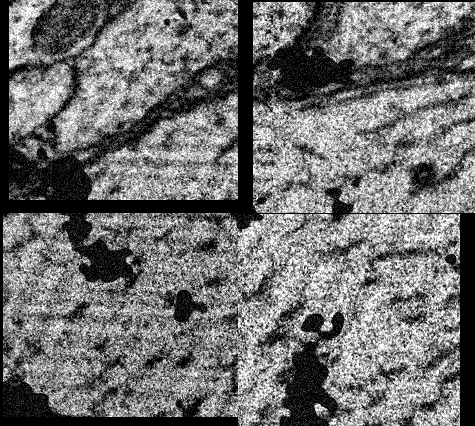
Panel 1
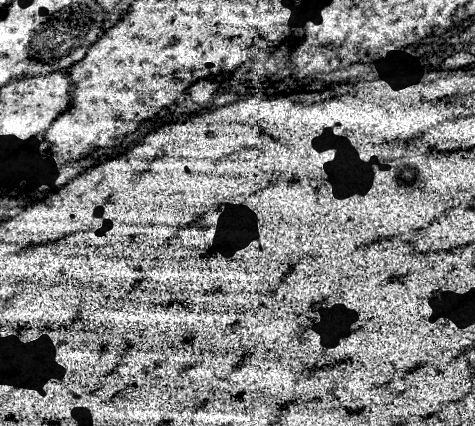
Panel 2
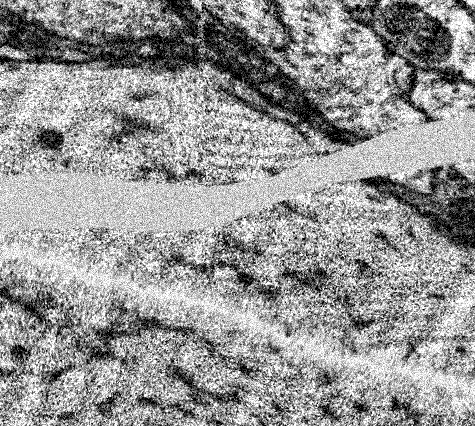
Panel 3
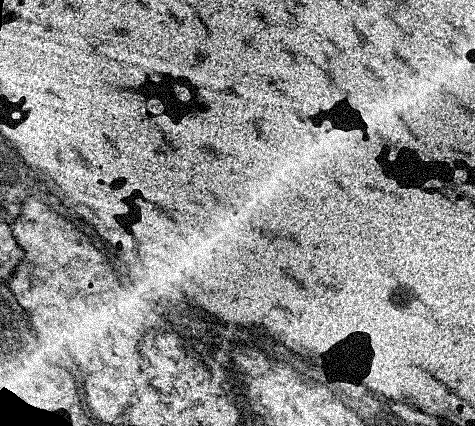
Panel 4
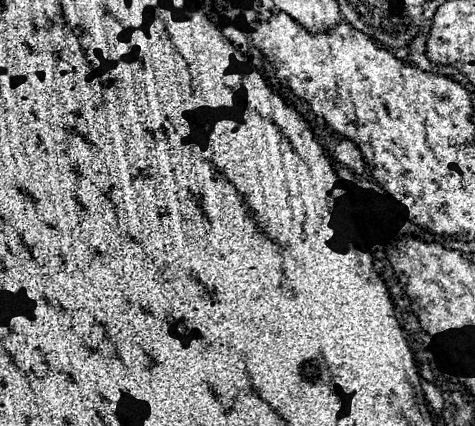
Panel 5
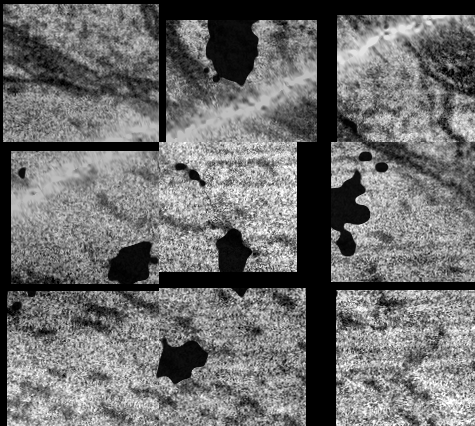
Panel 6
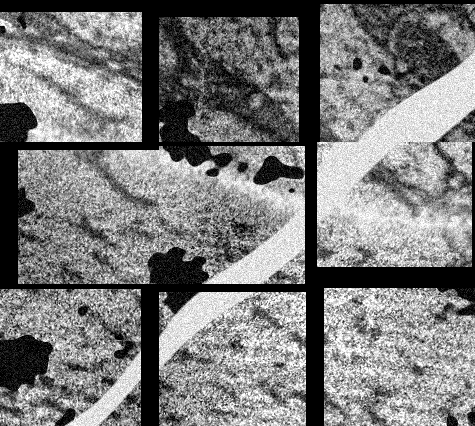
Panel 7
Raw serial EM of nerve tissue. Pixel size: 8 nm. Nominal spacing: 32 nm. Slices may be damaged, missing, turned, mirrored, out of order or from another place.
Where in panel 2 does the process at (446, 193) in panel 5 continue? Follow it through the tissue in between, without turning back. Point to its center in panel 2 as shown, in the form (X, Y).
(197, 21)

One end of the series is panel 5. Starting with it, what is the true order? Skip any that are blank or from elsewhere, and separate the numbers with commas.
5, 2, 1, 7, 6, 3, 4

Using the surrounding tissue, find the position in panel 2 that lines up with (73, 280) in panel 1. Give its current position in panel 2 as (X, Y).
(70, 289)

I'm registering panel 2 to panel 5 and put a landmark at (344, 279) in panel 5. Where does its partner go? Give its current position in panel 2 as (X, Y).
(324, 122)

